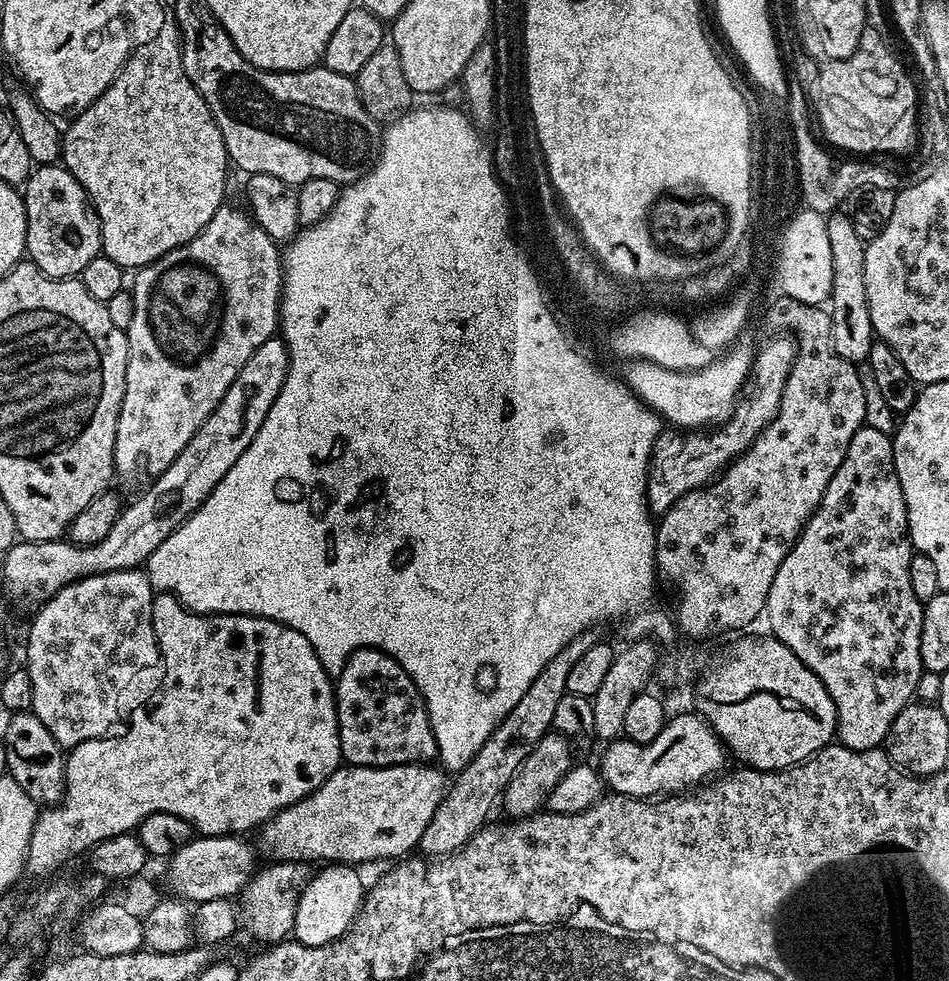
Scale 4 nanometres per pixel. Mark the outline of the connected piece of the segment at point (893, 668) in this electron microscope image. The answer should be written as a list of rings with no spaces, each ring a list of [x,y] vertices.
[[[862,426],[850,438],[850,446],[846,450],[846,458],[842,458],[842,466],[830,478],[830,486],[826,486],[824,497],[816,508],[816,513],[809,518],[808,523],[800,532],[800,537],[792,544],[790,554],[778,566],[778,574],[774,574],[774,583],[770,585],[770,594],[768,595],[768,606],[766,609],[766,620],[771,635],[781,640],[790,651],[792,651],[800,661],[826,686],[830,698],[836,707],[836,736],[839,743],[850,750],[870,750],[871,748],[880,748],[888,739],[888,731],[898,718],[898,714],[915,697],[916,687],[920,673],[924,671],[922,654],[922,622],[924,621],[924,604],[914,598],[914,590],[910,586],[910,558],[914,555],[912,539],[908,537],[908,511],[906,502],[902,494],[902,486],[898,482],[898,474],[894,470],[894,458],[892,457],[892,436],[884,433],[880,428],[868,428]]]

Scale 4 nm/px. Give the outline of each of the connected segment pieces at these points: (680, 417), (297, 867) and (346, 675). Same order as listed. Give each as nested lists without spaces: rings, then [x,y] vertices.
[[[723,354],[704,369],[693,372],[674,371],[643,360],[628,367],[627,374],[624,374],[625,383],[652,411],[667,423],[674,423],[671,425],[675,427],[696,430],[721,424],[732,415],[745,378],[751,375],[752,365],[748,360],[733,360]]]
[[[278,860],[268,862],[252,873],[248,884],[238,897],[238,916],[248,927],[248,932],[256,940],[261,940],[261,945],[271,946],[293,935],[292,927],[298,910],[298,898],[302,890],[314,875],[311,863],[303,860]]]
[[[360,648],[335,681],[340,755],[357,768],[422,764],[437,759],[428,711],[412,676],[379,648]]]

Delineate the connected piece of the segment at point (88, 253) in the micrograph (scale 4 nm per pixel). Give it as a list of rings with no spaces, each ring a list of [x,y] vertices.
[[[59,163],[45,164],[37,167],[35,171],[29,175],[28,179],[22,185],[22,195],[24,198],[24,209],[26,210],[26,256],[31,263],[37,264],[48,276],[57,278],[76,278],[79,277],[80,271],[86,266],[86,262],[90,262],[90,258],[101,255],[100,247],[100,220],[96,216],[96,209],[92,207],[92,201],[88,195],[84,193],[84,187],[77,182],[74,174],[70,174],[68,169]]]

